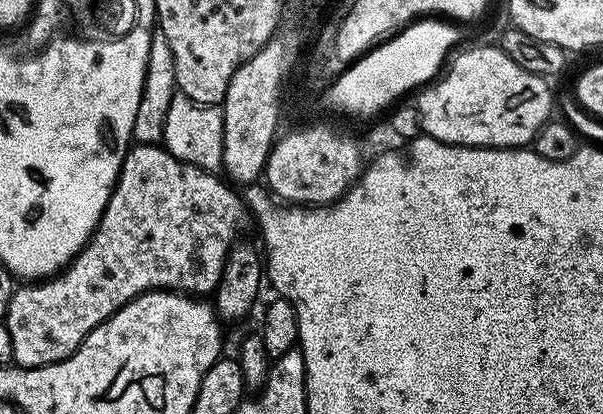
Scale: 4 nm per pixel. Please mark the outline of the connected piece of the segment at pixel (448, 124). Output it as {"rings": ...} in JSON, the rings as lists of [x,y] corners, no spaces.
{"rings":[[[499,46],[468,48],[454,56],[443,75],[429,83],[419,93],[420,100],[415,101],[416,109],[420,111],[421,129],[435,140],[447,144],[467,144],[478,148],[523,148],[531,145],[538,130],[553,115],[549,81],[543,76],[530,74],[530,70],[522,70],[522,66],[513,62]]]}

